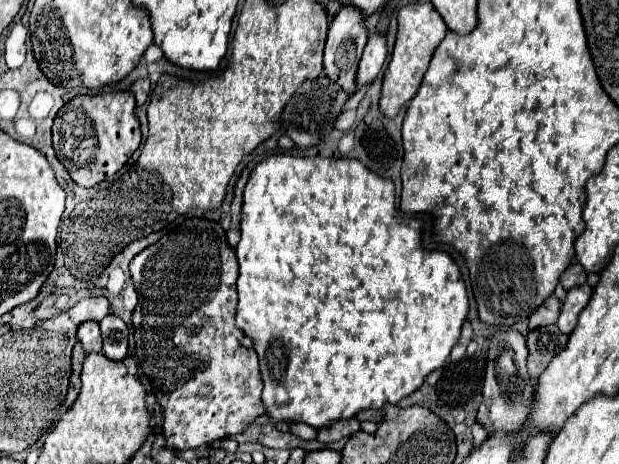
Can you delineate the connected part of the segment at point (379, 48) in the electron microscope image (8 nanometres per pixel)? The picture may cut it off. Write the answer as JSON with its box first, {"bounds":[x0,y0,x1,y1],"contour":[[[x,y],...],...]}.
{"bounds":[354,34,386,92],"contour":[[[372,34],[368,38],[362,60],[358,64],[356,90],[354,92],[358,92],[362,86],[370,86],[376,80],[376,76],[380,74],[380,70],[384,66],[384,60],[386,60],[386,38],[378,36],[378,34]]]}

